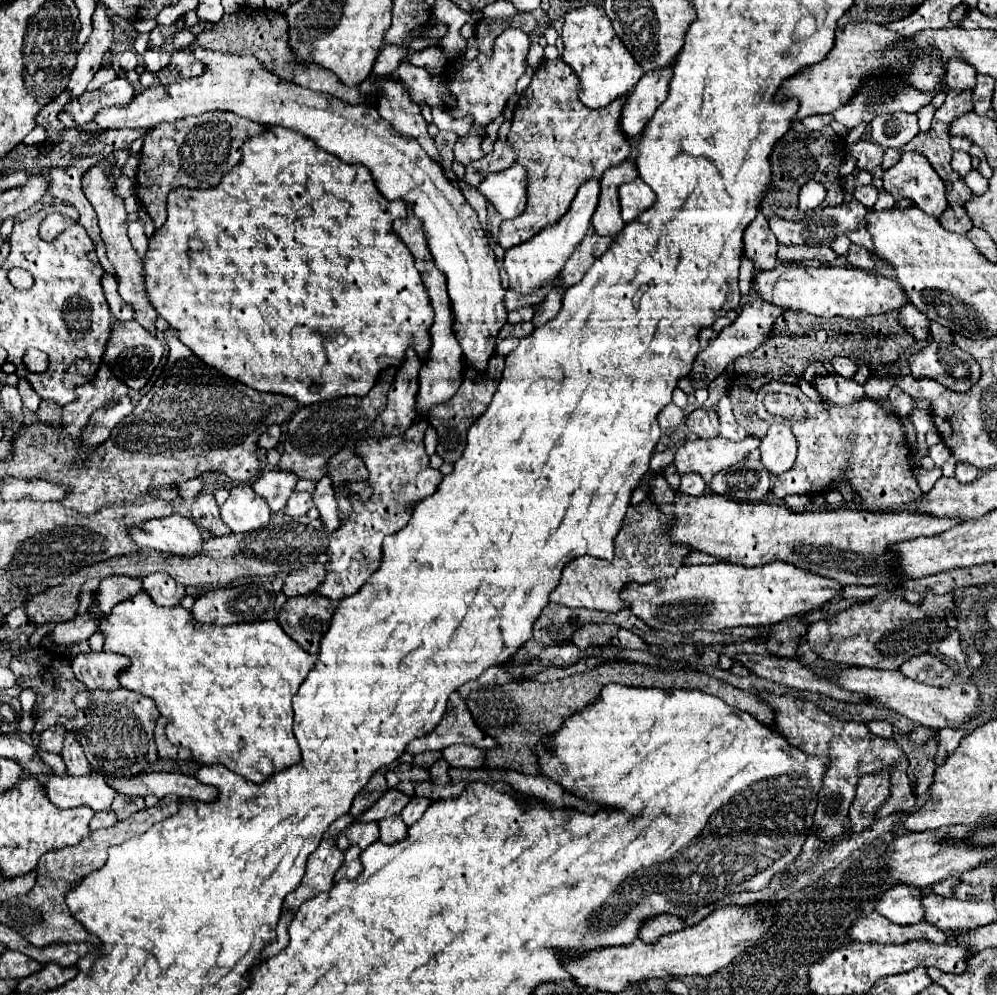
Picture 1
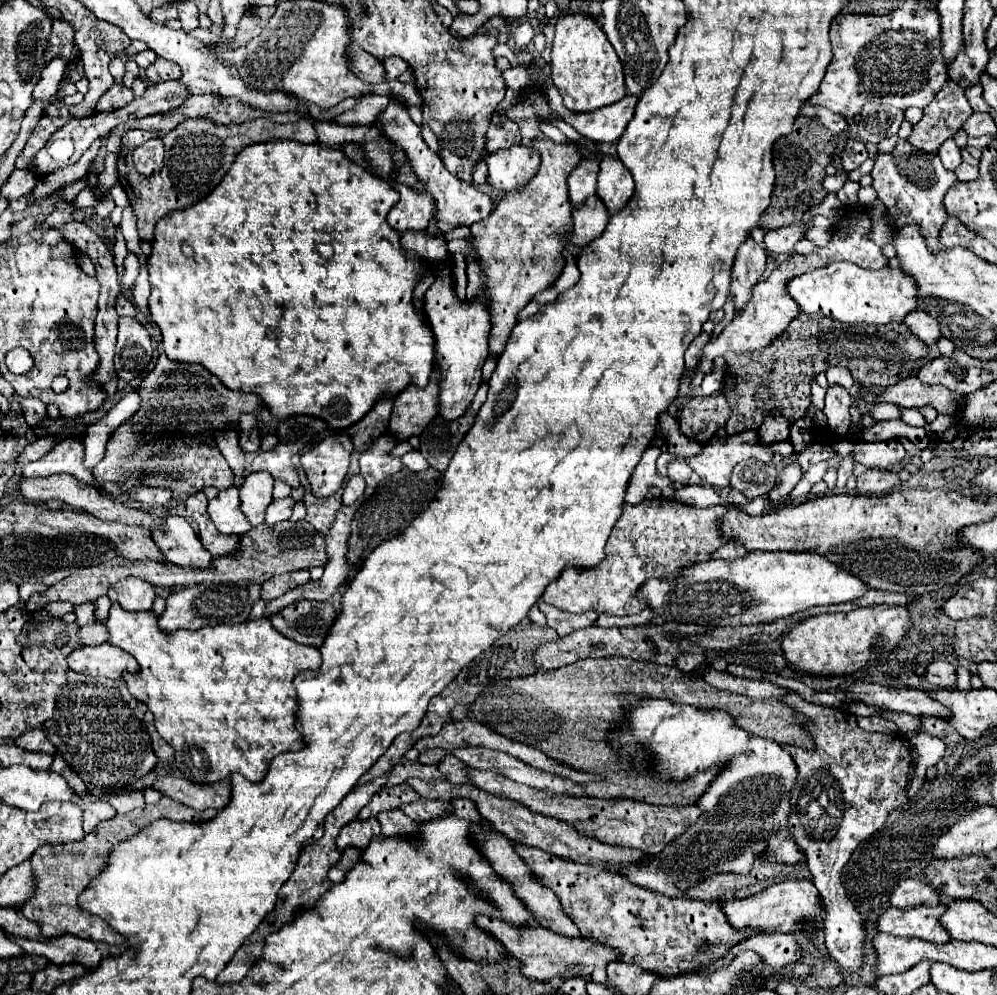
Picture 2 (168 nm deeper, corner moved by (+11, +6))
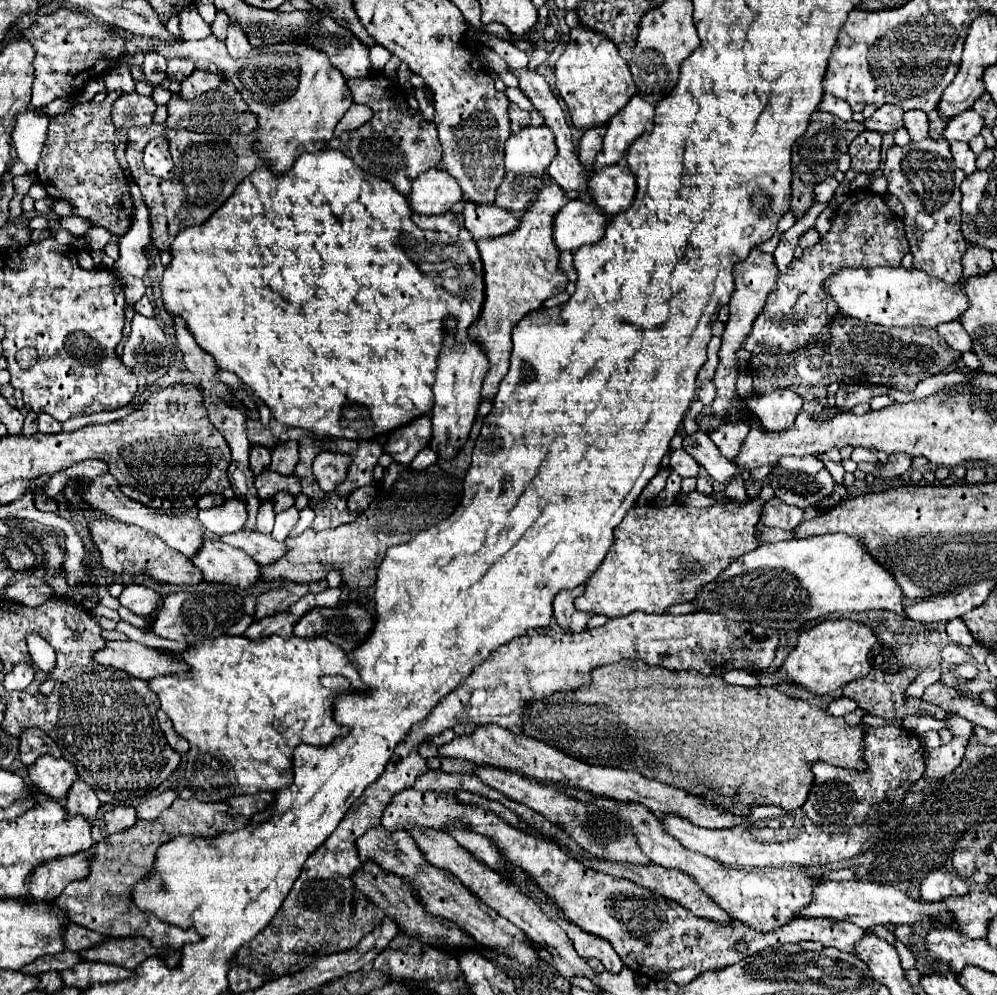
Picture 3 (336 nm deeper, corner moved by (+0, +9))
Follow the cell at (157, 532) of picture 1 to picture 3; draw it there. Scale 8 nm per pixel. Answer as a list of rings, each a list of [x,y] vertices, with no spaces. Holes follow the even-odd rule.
[[[203,539],[199,553],[195,553],[191,561],[203,569],[203,577],[213,583],[249,587],[259,581],[259,565],[241,549],[225,545],[219,539]]]

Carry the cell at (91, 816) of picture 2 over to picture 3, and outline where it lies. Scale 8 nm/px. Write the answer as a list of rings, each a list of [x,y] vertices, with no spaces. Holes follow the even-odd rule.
[[[113,807],[93,819],[93,841],[103,841],[107,835],[115,831],[123,831],[137,823],[137,815],[133,807]]]

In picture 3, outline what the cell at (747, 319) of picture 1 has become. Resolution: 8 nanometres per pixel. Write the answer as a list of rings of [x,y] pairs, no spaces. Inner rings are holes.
[[[869,189],[851,191],[849,199],[845,199],[835,213],[833,229],[821,237],[815,247],[805,249],[801,259],[793,259],[787,273],[779,275],[779,287],[769,293],[765,309],[759,313],[751,333],[743,341],[743,349],[755,353],[789,353],[809,341],[825,343],[829,339],[825,325],[829,319],[839,315],[839,309],[823,291],[823,279],[841,267],[899,267],[907,253],[909,245],[903,221],[889,211],[885,199]]]

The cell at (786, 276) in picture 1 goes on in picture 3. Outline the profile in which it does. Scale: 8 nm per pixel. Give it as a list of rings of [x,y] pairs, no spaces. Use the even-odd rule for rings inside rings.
[[[915,267],[839,269],[839,273],[833,273],[827,281],[823,281],[823,289],[827,289],[827,295],[831,295],[843,315],[883,327],[935,327],[939,323],[959,319],[959,315],[967,309],[967,297],[959,285],[933,279]]]

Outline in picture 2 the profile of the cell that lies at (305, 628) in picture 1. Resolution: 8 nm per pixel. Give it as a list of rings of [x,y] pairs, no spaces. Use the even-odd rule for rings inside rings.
[[[302,600],[300,604],[292,604],[270,618],[272,626],[296,640],[300,644],[322,646],[338,612],[330,602],[308,602]]]

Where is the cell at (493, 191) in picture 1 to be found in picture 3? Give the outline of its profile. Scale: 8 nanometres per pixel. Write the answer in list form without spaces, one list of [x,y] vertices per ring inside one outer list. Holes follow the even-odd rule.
[[[529,127],[513,133],[505,145],[505,171],[543,173],[557,155],[555,137],[547,127]]]

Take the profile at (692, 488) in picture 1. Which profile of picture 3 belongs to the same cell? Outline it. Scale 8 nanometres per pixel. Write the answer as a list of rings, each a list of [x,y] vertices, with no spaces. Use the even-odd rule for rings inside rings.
[[[677,449],[671,453],[671,467],[681,475],[681,477],[697,477],[701,467],[699,463],[685,451],[685,449]]]

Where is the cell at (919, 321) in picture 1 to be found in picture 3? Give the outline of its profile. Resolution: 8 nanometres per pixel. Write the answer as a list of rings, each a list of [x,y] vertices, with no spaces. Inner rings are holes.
[[[947,321],[943,325],[937,325],[935,329],[955,351],[961,351],[961,353],[971,351],[971,337],[967,335],[967,331],[959,321]]]

